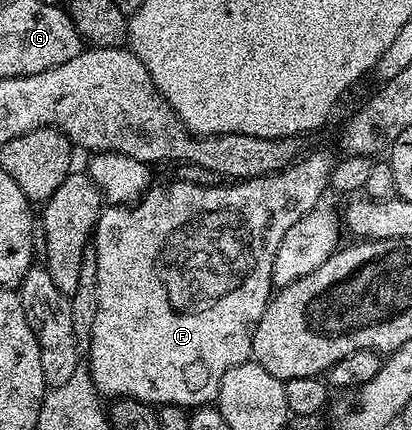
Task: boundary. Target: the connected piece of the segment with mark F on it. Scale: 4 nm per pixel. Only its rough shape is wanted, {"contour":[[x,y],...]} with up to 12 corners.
{"contour":[[335,158],[98,214],[99,396],[209,406]]}

